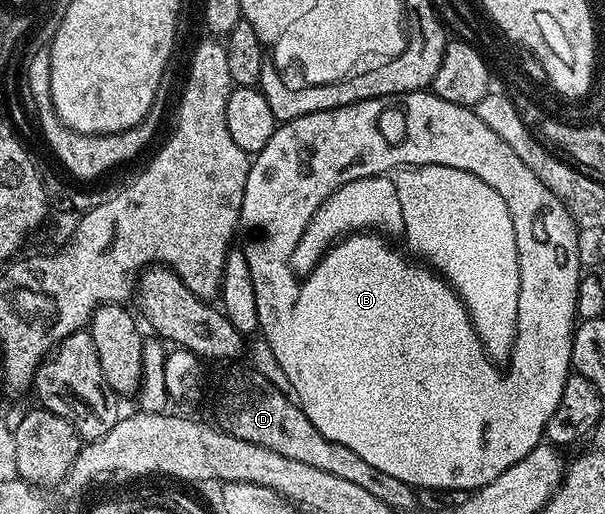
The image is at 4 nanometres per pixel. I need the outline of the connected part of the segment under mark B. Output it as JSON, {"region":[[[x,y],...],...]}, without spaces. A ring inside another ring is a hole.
{"region":[[[420,91],[420,92],[418,92],[418,93],[402,93],[402,94],[401,94],[401,95],[393,95],[393,96],[392,96],[392,97],[382,97],[382,98],[381,98],[381,99],[365,99],[365,100],[364,100],[364,101],[358,101],[358,102],[357,102],[357,103],[353,103],[353,104],[352,104],[352,105],[346,105],[346,106],[345,106],[345,107],[337,107],[337,108],[336,108],[336,109],[334,109],[334,110],[333,110],[333,111],[317,111],[317,112],[316,112],[316,113],[314,113],[314,114],[313,114],[313,115],[301,115],[301,119],[293,119],[293,120],[292,120],[292,121],[284,121],[284,122],[282,122],[282,124],[280,124],[280,125],[279,125],[279,126],[278,126],[278,128],[276,128],[276,130],[275,130],[275,134],[274,134],[274,135],[273,135],[273,139],[269,139],[269,143],[265,143],[265,147],[264,147],[264,148],[263,148],[263,149],[262,149],[262,151],[260,151],[260,153],[256,153],[256,154],[254,154],[254,157],[253,157],[253,160],[252,160],[252,163],[251,163],[251,170],[250,170],[250,171],[249,171],[249,179],[245,179],[245,199],[241,199],[241,215],[240,215],[240,216],[239,216],[239,224],[240,224],[240,226],[241,226],[241,233],[242,233],[242,236],[243,236],[243,233],[244,233],[244,235],[245,235],[245,236],[247,236],[247,238],[245,238],[245,239],[244,239],[244,241],[243,241],[243,242],[241,242],[241,248],[242,248],[242,251],[243,251],[243,254],[244,254],[244,255],[245,255],[245,260],[246,260],[246,261],[247,261],[247,262],[248,262],[248,263],[249,263],[249,271],[250,271],[250,272],[251,272],[251,274],[252,274],[252,275],[253,275],[253,292],[255,292],[255,293],[256,293],[256,294],[257,294],[257,315],[258,315],[258,316],[259,316],[259,327],[260,327],[260,330],[261,330],[261,336],[262,336],[262,337],[263,337],[263,338],[264,338],[264,339],[265,339],[265,340],[268,340],[268,341],[269,341],[269,346],[270,346],[270,347],[272,347],[272,349],[273,349],[273,353],[274,353],[274,355],[276,355],[276,357],[277,357],[277,362],[278,362],[278,363],[281,363],[281,368],[282,368],[282,370],[284,370],[284,371],[285,371],[285,374],[286,374],[286,377],[287,377],[287,378],[289,378],[289,380],[290,380],[290,382],[291,382],[291,383],[293,383],[293,386],[294,386],[294,390],[296,390],[296,391],[297,391],[297,404],[298,404],[298,406],[299,406],[299,408],[300,408],[300,409],[302,409],[302,411],[303,411],[303,413],[304,413],[304,414],[305,414],[305,415],[306,415],[306,417],[307,417],[307,418],[308,418],[308,419],[309,419],[309,423],[313,423],[313,427],[317,427],[317,431],[321,431],[321,435],[325,435],[325,439],[329,439],[329,440],[330,440],[330,441],[332,441],[332,442],[333,442],[333,443],[341,443],[341,447],[349,447],[349,451],[357,451],[357,455],[361,455],[361,459],[365,459],[365,463],[369,463],[369,464],[370,464],[370,465],[372,465],[372,467],[377,467],[377,471],[385,471],[385,475],[393,475],[393,479],[401,479],[401,480],[402,480],[402,481],[404,481],[404,482],[405,482],[405,483],[406,483],[406,484],[407,484],[407,485],[410,485],[410,486],[412,486],[412,487],[414,487],[414,488],[415,488],[415,489],[416,489],[416,490],[420,490],[420,489],[425,489],[425,488],[435,488],[435,489],[465,489],[465,490],[468,490],[468,491],[474,491],[474,490],[477,490],[477,489],[479,489],[479,488],[480,488],[480,487],[481,487],[481,486],[483,486],[483,485],[484,485],[484,484],[485,484],[485,483],[493,483],[493,479],[497,479],[497,475],[501,475],[501,471],[509,471],[509,467],[513,467],[513,463],[517,463],[517,462],[518,462],[518,461],[520,461],[520,460],[521,460],[521,459],[525,459],[525,455],[529,455],[529,451],[533,451],[533,450],[534,450],[534,449],[536,449],[536,447],[538,447],[538,446],[539,446],[539,444],[540,444],[540,443],[541,443],[541,438],[542,438],[542,437],[543,437],[543,436],[544,436],[544,434],[546,434],[546,432],[547,432],[547,424],[548,424],[548,423],[549,423],[549,419],[550,419],[550,417],[551,417],[551,416],[553,416],[553,411],[557,411],[557,403],[561,403],[561,391],[565,391],[565,383],[566,383],[566,382],[567,382],[567,379],[568,379],[568,377],[570,377],[570,376],[571,376],[571,374],[572,374],[572,372],[573,372],[573,370],[572,370],[572,367],[571,367],[571,348],[572,348],[572,347],[573,347],[573,335],[574,335],[574,334],[575,334],[575,327],[576,327],[576,324],[577,324],[577,314],[576,314],[576,312],[575,312],[575,308],[576,308],[576,307],[577,307],[577,287],[578,287],[578,286],[579,286],[579,278],[580,278],[580,276],[581,276],[581,270],[579,270],[579,233],[580,233],[580,230],[579,230],[579,229],[578,229],[578,228],[577,228],[577,226],[576,226],[576,223],[575,223],[575,221],[574,221],[574,220],[573,220],[573,218],[572,218],[572,217],[571,217],[571,213],[570,213],[570,212],[569,212],[569,211],[568,211],[568,209],[566,209],[566,207],[564,207],[564,205],[563,205],[563,204],[562,204],[562,203],[561,203],[561,199],[557,199],[557,195],[553,195],[553,193],[552,193],[552,192],[551,192],[551,191],[549,191],[549,189],[548,189],[548,188],[547,188],[547,187],[545,187],[545,183],[541,183],[541,179],[537,179],[537,175],[533,175],[533,171],[529,171],[529,167],[525,167],[525,163],[521,163],[521,159],[517,159],[517,155],[516,155],[516,153],[514,153],[514,152],[513,152],[513,151],[512,151],[512,150],[511,150],[511,149],[510,149],[510,148],[509,148],[509,146],[508,146],[508,145],[506,145],[506,144],[505,144],[505,142],[504,142],[504,141],[502,141],[502,140],[501,140],[501,138],[500,138],[500,137],[499,137],[499,136],[498,136],[498,135],[497,135],[497,134],[495,134],[495,133],[494,133],[494,132],[493,132],[493,131],[489,131],[489,127],[485,127],[485,123],[481,123],[481,119],[477,119],[477,115],[476,115],[476,114],[475,114],[475,111],[474,111],[474,108],[471,108],[471,107],[468,107],[468,106],[466,106],[466,105],[458,105],[458,104],[457,104],[457,103],[449,103],[449,102],[448,102],[448,101],[446,101],[446,100],[445,100],[445,99],[441,99],[441,98],[440,98],[440,97],[438,97],[438,95],[436,95],[436,94],[435,94],[435,93],[433,93],[433,92],[430,92],[430,91]],[[412,165],[444,165],[444,166],[445,166],[445,167],[457,167],[457,168],[458,168],[458,169],[467,169],[467,170],[468,170],[468,171],[469,171],[469,172],[470,172],[470,173],[472,173],[472,174],[473,174],[473,175],[477,175],[477,179],[481,179],[481,180],[482,180],[482,181],[484,181],[484,182],[485,182],[485,183],[489,183],[489,187],[493,187],[493,191],[497,191],[497,195],[501,195],[501,199],[505,199],[505,207],[509,207],[509,219],[513,219],[513,227],[514,227],[514,228],[515,228],[515,238],[516,238],[516,239],[517,239],[517,255],[518,255],[518,256],[519,256],[519,306],[518,306],[518,307],[517,307],[517,331],[516,331],[516,332],[515,332],[515,346],[513,346],[513,348],[512,348],[512,349],[511,349],[511,356],[510,356],[510,358],[509,358],[509,360],[508,360],[508,361],[507,361],[507,362],[506,362],[506,365],[505,365],[505,368],[507,368],[507,370],[505,370],[505,371],[504,371],[504,373],[502,373],[502,371],[501,371],[501,370],[499,370],[499,369],[502,369],[502,368],[500,368],[500,366],[499,366],[499,365],[498,365],[498,364],[496,364],[496,362],[495,362],[495,361],[494,361],[494,360],[492,360],[492,358],[490,358],[490,357],[488,357],[488,356],[487,356],[487,350],[486,350],[486,349],[484,349],[484,347],[483,347],[483,344],[482,344],[482,343],[480,343],[480,342],[479,342],[479,336],[477,336],[477,335],[476,335],[476,333],[475,333],[475,332],[473,332],[473,331],[466,331],[466,332],[467,332],[467,333],[459,333],[459,313],[460,313],[460,310],[459,310],[459,309],[458,309],[458,308],[457,308],[457,298],[456,298],[456,295],[455,295],[455,291],[454,291],[454,289],[452,289],[452,288],[451,288],[451,286],[450,286],[450,285],[448,285],[448,283],[447,283],[447,280],[446,280],[446,279],[445,279],[445,278],[443,278],[443,277],[441,277],[441,276],[439,276],[439,274],[438,274],[438,273],[436,273],[436,272],[435,272],[435,270],[434,270],[434,269],[432,269],[432,268],[431,268],[431,266],[430,266],[430,265],[428,265],[428,264],[426,264],[426,263],[424,263],[424,262],[423,262],[423,261],[422,261],[422,260],[419,260],[419,259],[412,259],[412,258],[411,258],[411,257],[410,257],[410,256],[408,256],[408,254],[407,254],[407,253],[406,253],[406,252],[403,252],[403,253],[404,253],[404,254],[403,254],[403,253],[398,253],[398,251],[397,251],[397,250],[395,250],[395,249],[391,249],[391,245],[390,245],[390,243],[392,243],[392,242],[391,242],[391,241],[390,241],[390,240],[387,240],[387,239],[386,239],[386,238],[385,238],[385,237],[384,237],[384,236],[381,236],[381,235],[348,235],[348,236],[344,236],[344,237],[343,237],[343,238],[342,238],[342,240],[340,240],[340,241],[339,241],[339,242],[338,242],[338,245],[337,245],[337,248],[338,248],[338,247],[339,247],[339,285],[302,285],[302,283],[304,283],[304,282],[303,282],[303,281],[302,281],[302,280],[300,280],[300,278],[299,278],[299,277],[298,277],[298,276],[296,276],[296,273],[295,273],[295,272],[294,272],[294,270],[292,270],[292,269],[291,269],[291,263],[290,263],[290,256],[291,256],[291,255],[293,255],[293,249],[294,249],[294,247],[295,247],[295,246],[297,246],[297,243],[298,243],[298,240],[299,240],[299,239],[301,239],[301,235],[302,235],[302,232],[303,232],[303,231],[305,231],[305,229],[306,229],[306,225],[307,225],[307,224],[308,224],[308,223],[309,223],[309,221],[310,221],[310,220],[311,220],[311,219],[312,219],[312,217],[313,217],[313,213],[314,213],[314,212],[315,212],[315,211],[317,211],[317,209],[318,209],[318,207],[319,207],[319,206],[321,206],[321,203],[324,203],[324,202],[325,202],[325,199],[326,199],[326,197],[327,197],[327,196],[328,196],[328,195],[330,195],[330,193],[332,193],[332,192],[334,192],[334,190],[335,190],[335,189],[337,189],[337,188],[339,188],[339,187],[341,187],[341,186],[342,186],[342,185],[343,185],[343,184],[347,184],[347,183],[349,183],[349,182],[350,182],[350,181],[351,181],[351,180],[357,180],[357,179],[361,179],[361,178],[362,178],[362,177],[369,177],[369,176],[377,176],[377,175],[379,175],[379,174],[384,174],[384,175],[387,175],[387,174],[390,174],[390,173],[391,173],[391,172],[392,172],[392,170],[394,170],[394,169],[395,169],[395,168],[396,168],[396,167],[410,167],[410,166],[412,166]]]}

